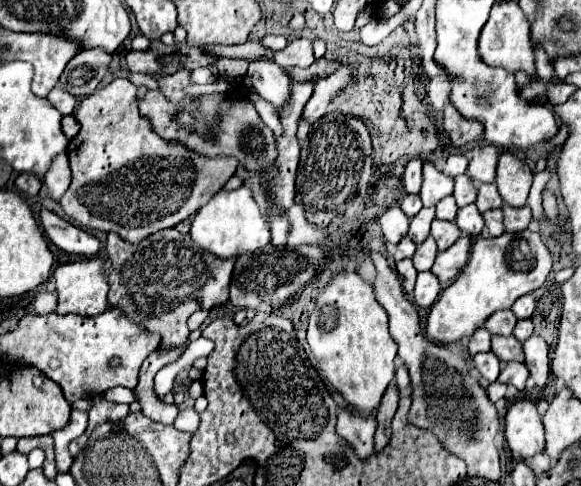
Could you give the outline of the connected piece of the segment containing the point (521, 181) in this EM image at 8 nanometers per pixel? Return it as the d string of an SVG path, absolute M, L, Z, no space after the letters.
M502 153L496 171L496 185L504 203L510 207L524 207L532 185L532 171L514 153Z

